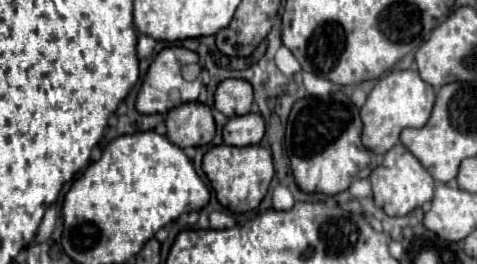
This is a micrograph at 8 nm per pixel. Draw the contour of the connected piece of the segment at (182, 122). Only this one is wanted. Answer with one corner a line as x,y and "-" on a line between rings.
197,101
171,109
165,117
165,125
167,139
181,149
207,145
215,135
215,121
211,109

